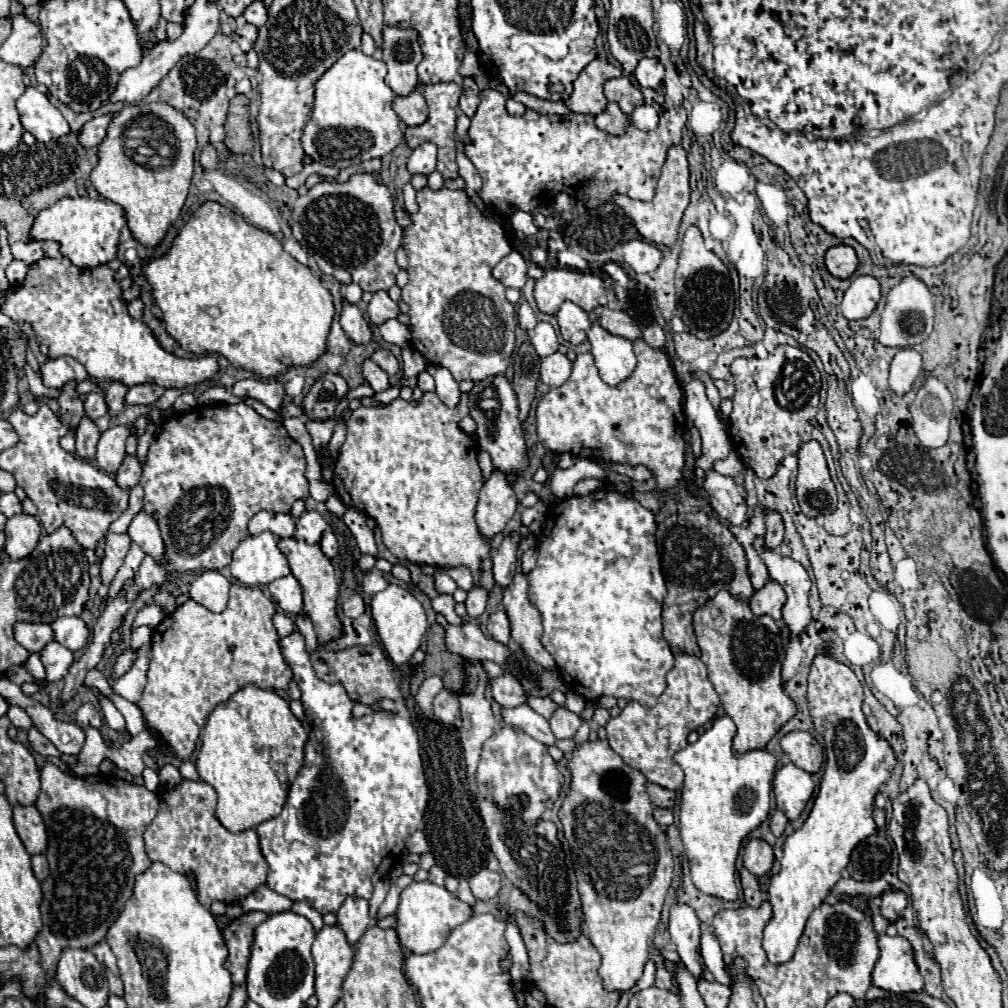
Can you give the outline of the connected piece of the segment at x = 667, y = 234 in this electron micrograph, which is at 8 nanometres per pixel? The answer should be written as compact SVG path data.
M672 145L668 149L668 157L666 163L662 167L662 175L656 187L656 195L652 201L634 201L626 195L612 195L612 203L616 203L624 215L632 221L632 225L638 229L638 233L648 239L650 243L656 245L666 245L672 247L678 239L678 227L680 227L680 219L684 215L684 209L688 207L688 195L690 195L690 187L688 187L688 159L686 159L686 151L680 145Z

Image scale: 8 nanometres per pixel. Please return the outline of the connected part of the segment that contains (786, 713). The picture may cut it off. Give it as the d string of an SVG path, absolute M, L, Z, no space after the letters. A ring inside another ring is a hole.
M720 591L694 613L694 629L708 677L720 695L726 715L732 717L738 727L732 745L734 753L764 749L778 729L796 715L796 703L782 685L780 627L772 617L756 617L748 603L732 597L728 591Z

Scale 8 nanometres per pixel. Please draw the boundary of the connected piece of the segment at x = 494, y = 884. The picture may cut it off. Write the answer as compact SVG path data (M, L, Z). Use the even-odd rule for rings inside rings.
M486 867L480 869L480 873L476 873L470 879L470 889L478 901L488 901L496 897L500 893L500 887L502 887L502 875Z

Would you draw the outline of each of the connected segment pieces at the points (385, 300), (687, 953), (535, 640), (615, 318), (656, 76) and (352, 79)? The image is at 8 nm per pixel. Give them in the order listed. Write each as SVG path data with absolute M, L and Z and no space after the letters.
M376 291L372 295L372 301L368 303L368 315L372 323L382 325L384 321L398 317L398 313L400 313L398 305L388 297L386 291Z
M674 903L670 907L670 923L668 933L672 943L676 945L676 951L688 971L700 981L702 979L702 967L698 963L698 945L700 945L700 919L694 913L690 905Z
M516 575L504 591L504 607L512 627L512 639L524 649L524 653L548 671L556 671L552 655L544 649L542 637L542 617L538 609L528 599L528 581L524 575Z
M596 307L590 313L590 321L600 323L612 335L620 335L630 341L636 341L638 337L642 337L640 323L634 317L630 317L626 311L616 311L610 307Z
M642 59L634 71L634 77L640 83L640 87L656 89L664 79L664 67L658 59Z
M352 49L318 79L312 119L302 135L302 147L312 161L344 169L366 159L384 157L402 143L404 133L400 119L392 109L396 93L384 83L384 77L384 61L364 55L360 49Z

